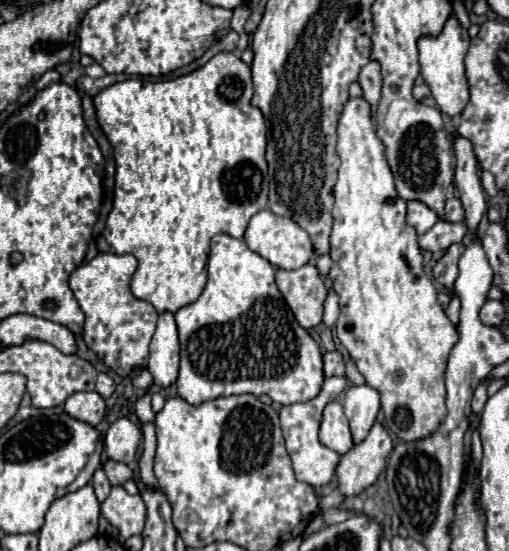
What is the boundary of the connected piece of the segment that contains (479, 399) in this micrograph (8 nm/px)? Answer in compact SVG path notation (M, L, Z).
M485 378L479 386L477 386L477 390L475 390L475 394L473 394L473 400L471 400L471 410L473 410L473 414L479 414L481 410L483 410L483 406L485 406L485 400L487 400L487 384L491 382L491 378Z

